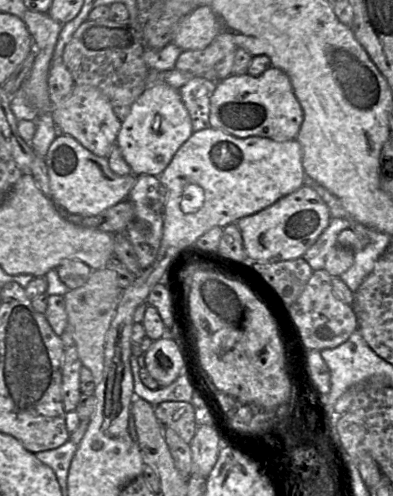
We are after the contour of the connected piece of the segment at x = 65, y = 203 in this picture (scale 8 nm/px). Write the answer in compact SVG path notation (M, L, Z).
M59 135L51 143L44 157L54 203L68 213L95 216L128 199L137 176L133 173L120 176L114 173L105 157L99 157L70 135Z

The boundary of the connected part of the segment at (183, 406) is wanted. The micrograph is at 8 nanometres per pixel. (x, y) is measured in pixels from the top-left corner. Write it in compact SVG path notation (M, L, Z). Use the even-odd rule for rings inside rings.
M165 401L154 406L154 413L164 428L171 428L186 443L191 443L198 426L194 407L190 402Z

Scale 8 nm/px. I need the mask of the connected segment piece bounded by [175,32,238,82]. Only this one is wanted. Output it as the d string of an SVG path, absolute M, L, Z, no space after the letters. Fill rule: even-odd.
M221 32L202 50L182 51L175 69L189 72L195 77L219 82L232 74L237 48L231 37Z

